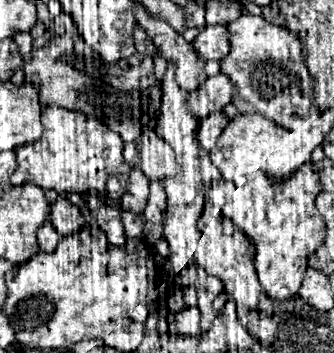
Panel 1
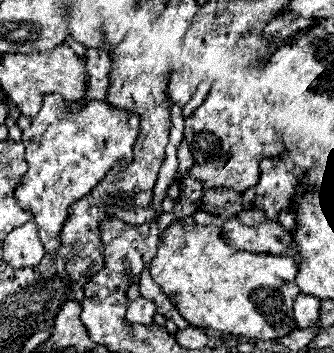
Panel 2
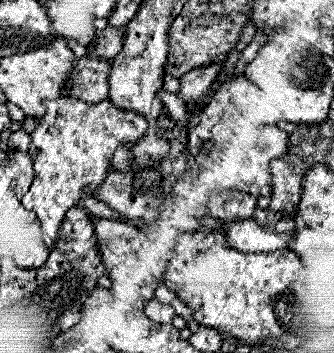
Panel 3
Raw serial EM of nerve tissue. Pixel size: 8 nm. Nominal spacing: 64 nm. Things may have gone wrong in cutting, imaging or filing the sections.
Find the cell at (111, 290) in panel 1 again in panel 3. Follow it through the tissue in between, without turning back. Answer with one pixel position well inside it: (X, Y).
(262, 299)

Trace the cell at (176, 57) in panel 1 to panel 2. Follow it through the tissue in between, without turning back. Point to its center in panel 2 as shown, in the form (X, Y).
(115, 30)

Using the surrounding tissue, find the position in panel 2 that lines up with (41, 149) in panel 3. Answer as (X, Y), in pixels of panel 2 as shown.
(36, 145)

